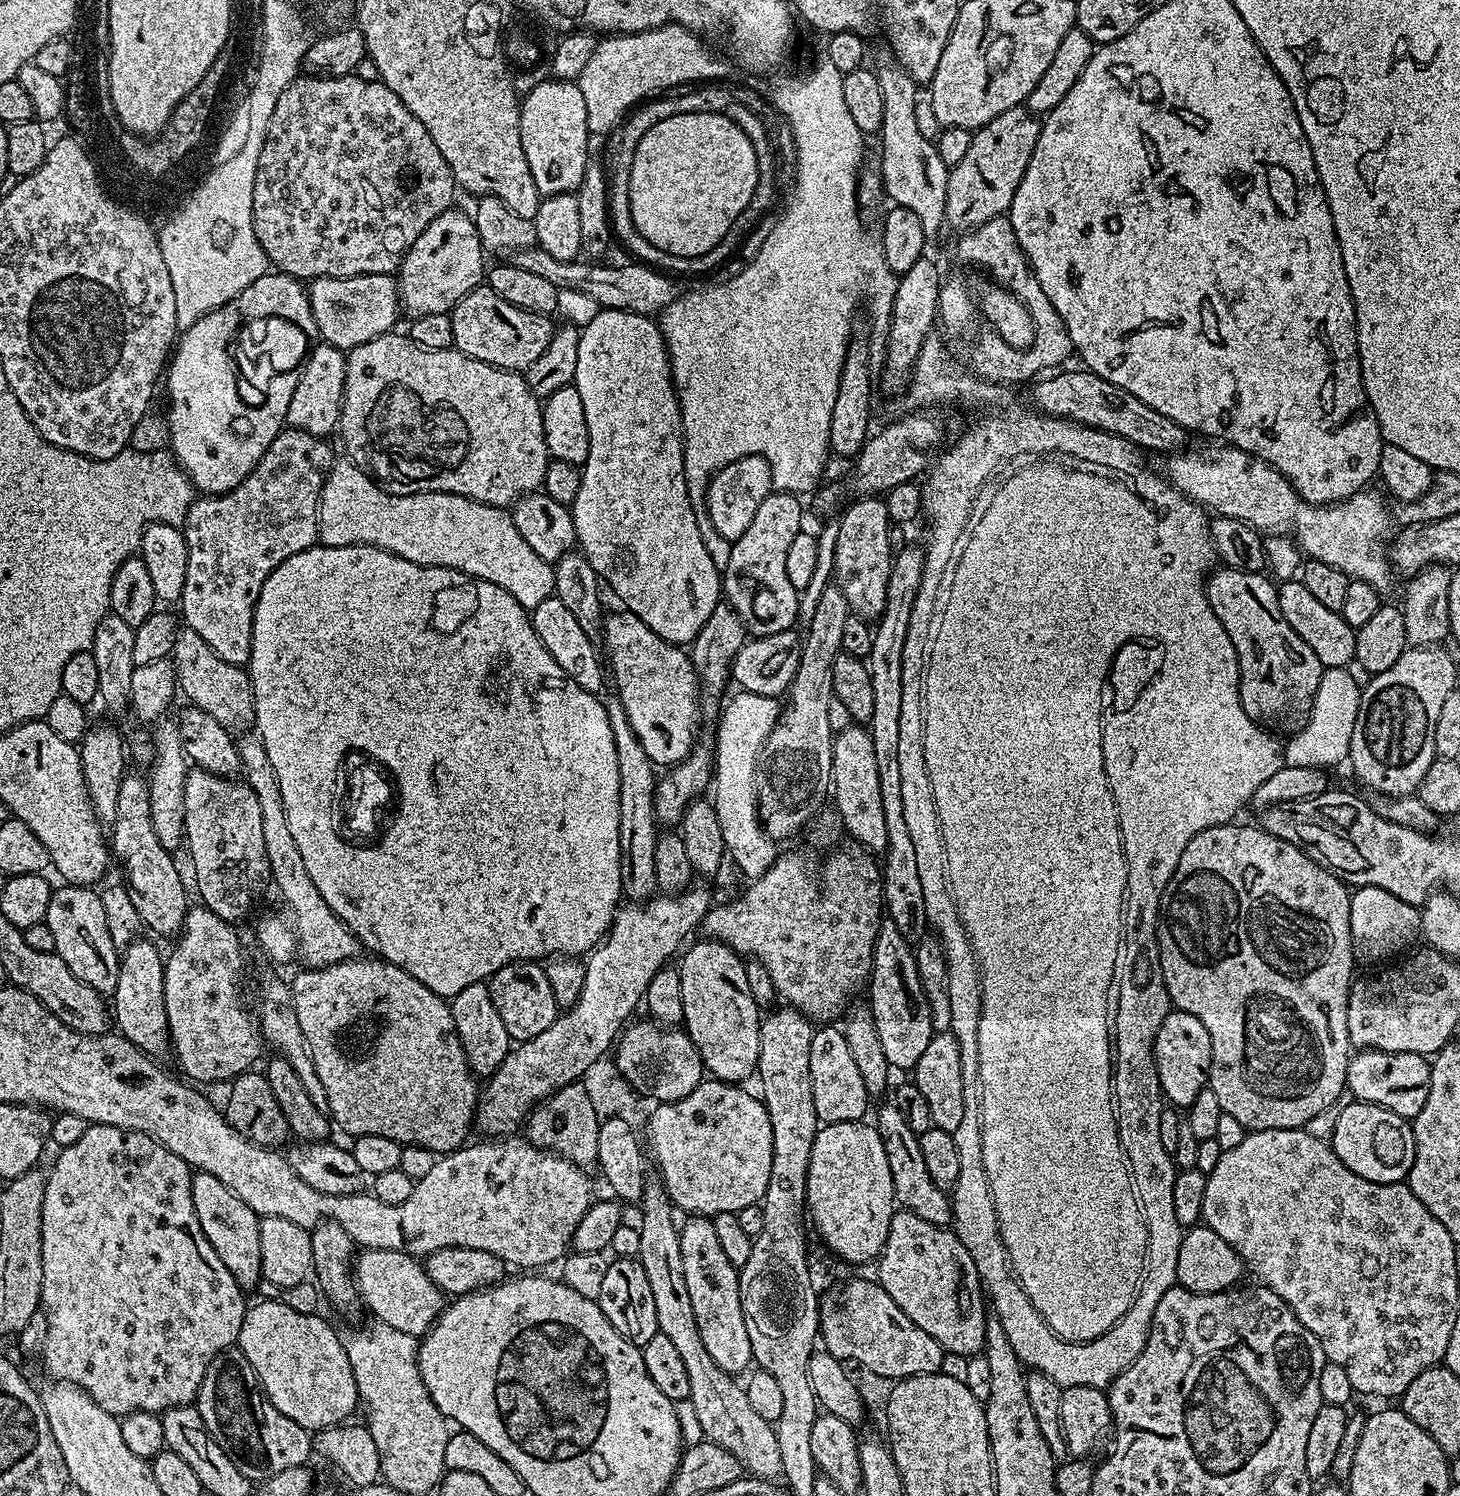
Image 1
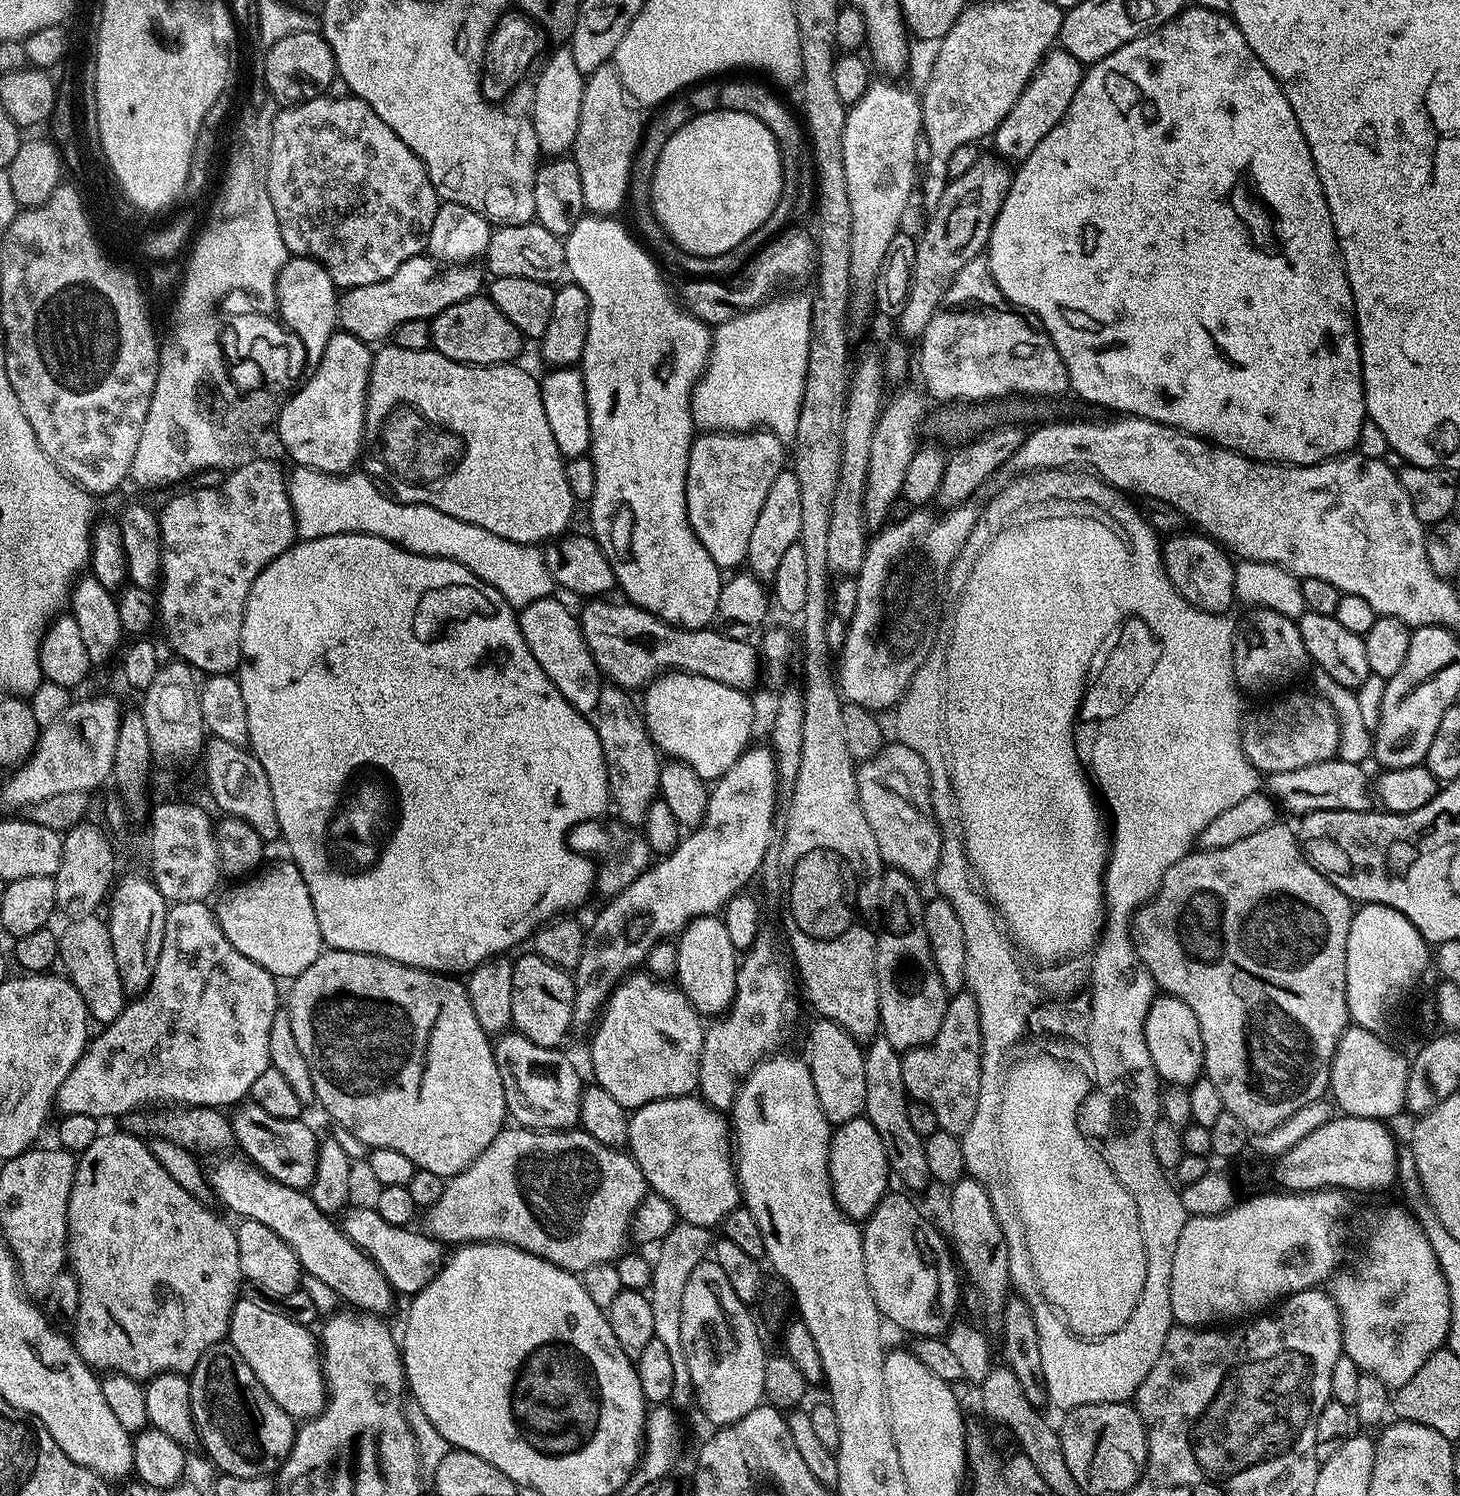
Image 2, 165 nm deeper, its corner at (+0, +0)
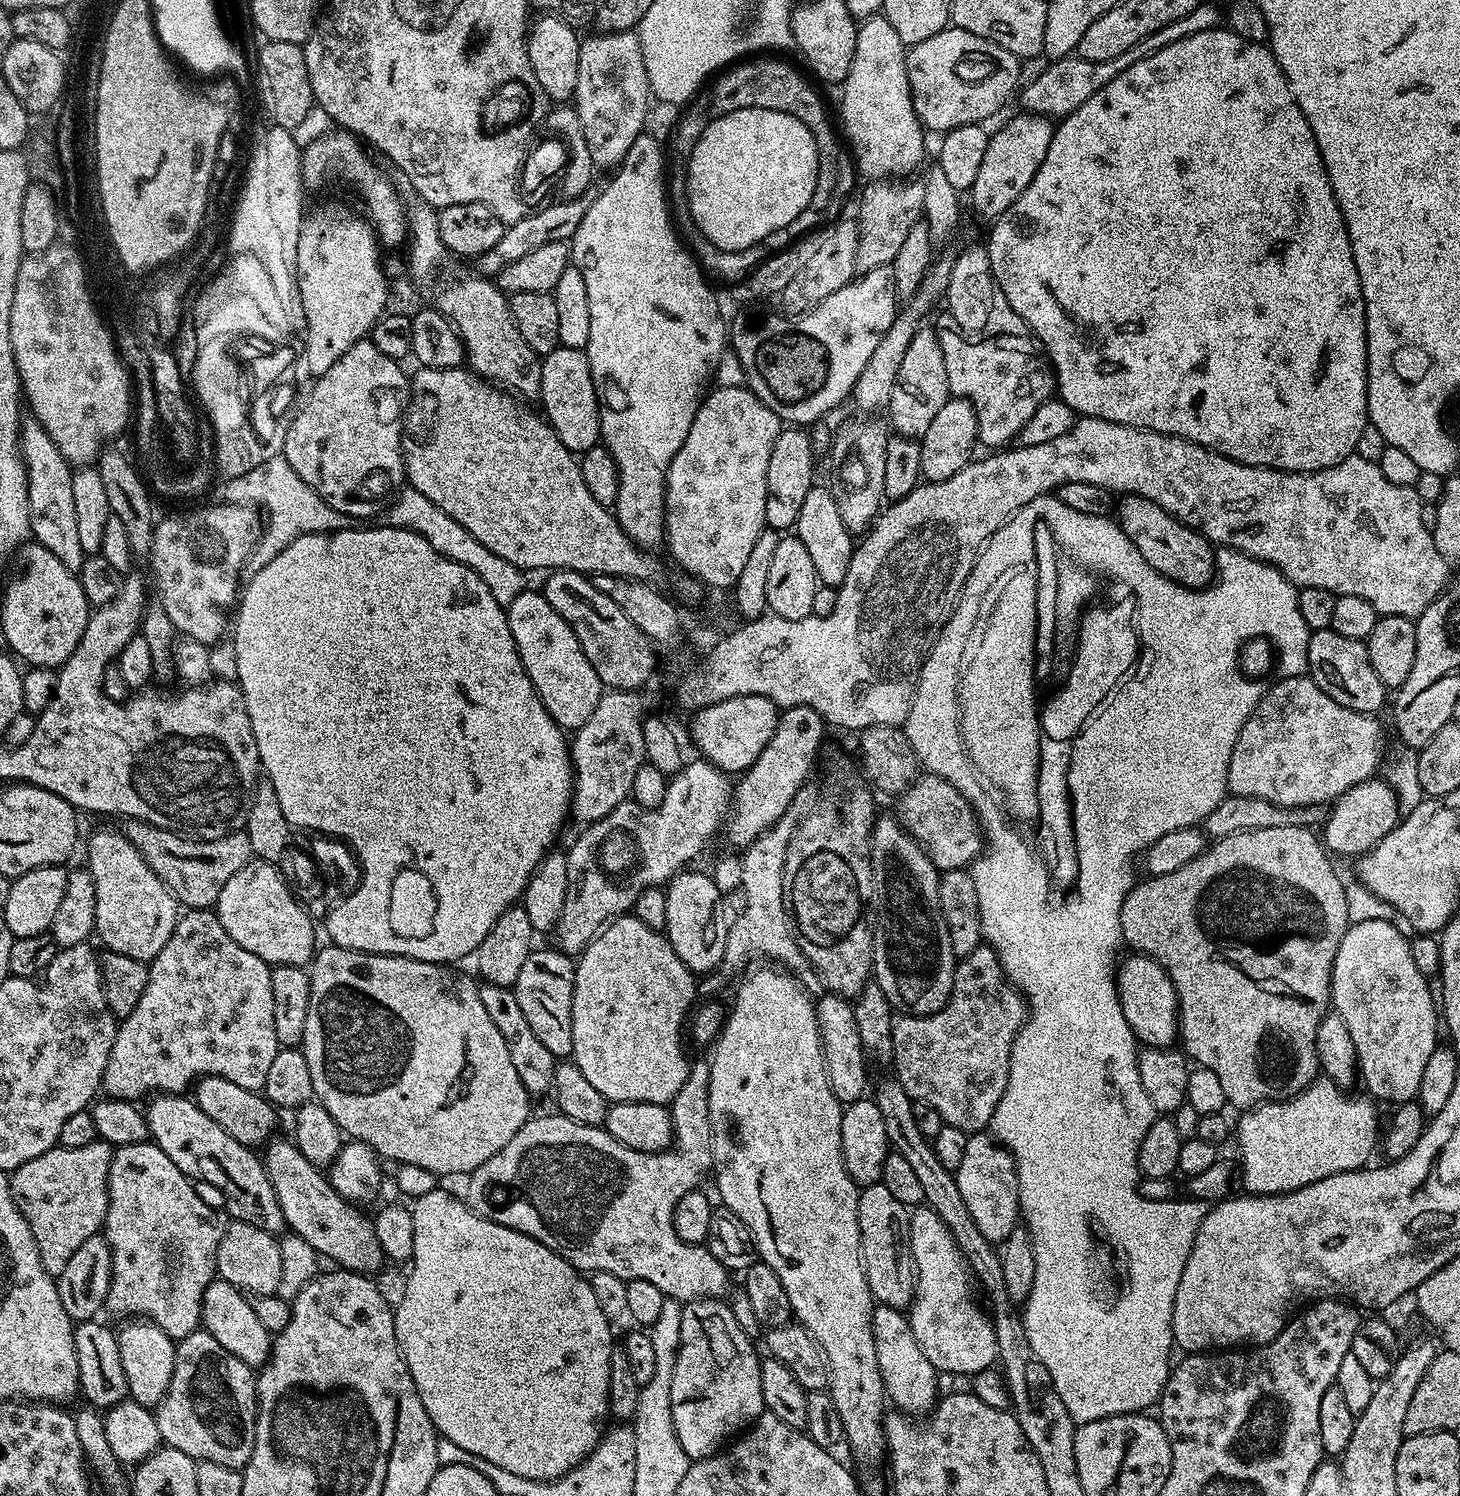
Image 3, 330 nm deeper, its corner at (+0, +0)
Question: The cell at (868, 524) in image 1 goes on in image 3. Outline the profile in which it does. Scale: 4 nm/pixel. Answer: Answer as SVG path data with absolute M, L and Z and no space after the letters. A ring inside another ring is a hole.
M921 326L918 334L914 334L914 338L910 340L910 350L906 350L902 358L902 367L898 370L898 378L894 382L894 394L886 409L891 427L901 436L911 438L924 436L930 422L934 422L938 415L938 410L942 410L942 406L946 406L950 399L942 346L936 337L936 328L928 327Z

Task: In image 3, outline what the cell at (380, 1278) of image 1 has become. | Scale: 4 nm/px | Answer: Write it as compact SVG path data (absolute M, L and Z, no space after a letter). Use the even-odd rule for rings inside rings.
M156 1094L148 1102L143 1114L151 1143L157 1144L162 1154L166 1154L166 1158L182 1170L182 1174L201 1185L209 1184L224 1199L223 1211L228 1211L232 1220L253 1224L273 1234L285 1231L278 1194L274 1194L274 1186L270 1186L263 1159L253 1149L230 1138L230 1134L226 1134L226 1130L222 1130L222 1126L218 1126L218 1122L213 1122L207 1114L202 1114L195 1099L187 1095Z

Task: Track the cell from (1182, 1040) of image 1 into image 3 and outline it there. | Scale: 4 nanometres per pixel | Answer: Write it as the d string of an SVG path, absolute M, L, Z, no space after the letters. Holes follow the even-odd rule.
M1128 954L1116 970L1116 992L1120 995L1122 1014L1141 1045L1149 1048L1171 1048L1180 1031L1180 1003L1166 970L1143 954Z

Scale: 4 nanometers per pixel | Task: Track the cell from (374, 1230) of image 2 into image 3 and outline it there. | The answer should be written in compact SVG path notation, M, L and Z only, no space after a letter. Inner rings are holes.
M291 1139L269 1140L263 1149L262 1159L270 1186L274 1186L274 1194L278 1194L278 1206L282 1206L285 1225L295 1235L306 1238L306 1242L310 1242L310 1246L314 1246L325 1261L333 1260L336 1263L333 1265L361 1274L376 1274L372 1272L386 1264L372 1220L364 1217L353 1201L340 1196L334 1190L331 1179L321 1169L314 1167Z

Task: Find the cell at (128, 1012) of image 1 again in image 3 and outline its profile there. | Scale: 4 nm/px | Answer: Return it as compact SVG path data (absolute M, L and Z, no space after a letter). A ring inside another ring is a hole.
M123 831L96 832L88 840L88 873L96 880L96 930L95 935L105 945L107 951L126 954L126 958L150 962L170 942L170 934L174 934L174 926L178 919L178 901L168 887L150 870L150 866L142 858L140 851L128 841Z

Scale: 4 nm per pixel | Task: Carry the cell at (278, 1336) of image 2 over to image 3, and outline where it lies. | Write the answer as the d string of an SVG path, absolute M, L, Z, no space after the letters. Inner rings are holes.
M219 1278L212 1280L210 1286L206 1286L206 1294L202 1298L200 1319L203 1331L209 1332L218 1346L230 1350L234 1358L246 1362L253 1370L259 1370L267 1364L268 1357L272 1355L273 1333L262 1326L258 1314L254 1314L250 1306L248 1296L239 1288Z

